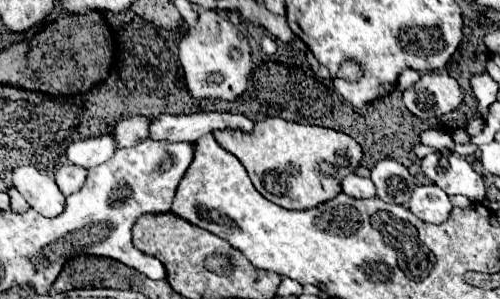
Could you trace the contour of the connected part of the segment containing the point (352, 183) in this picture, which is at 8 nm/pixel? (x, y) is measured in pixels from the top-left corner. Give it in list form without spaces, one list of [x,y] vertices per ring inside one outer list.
[[[347,175],[341,181],[341,191],[353,199],[369,199],[369,197],[375,197],[375,193],[377,193],[373,189],[371,179],[363,179],[357,175]]]

